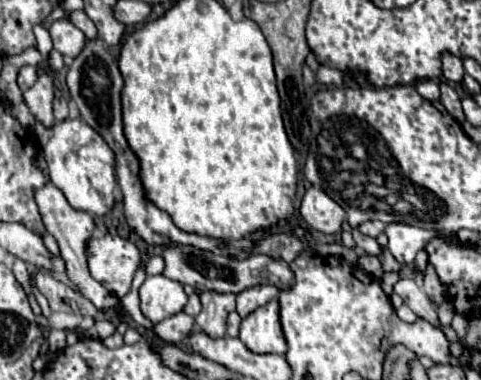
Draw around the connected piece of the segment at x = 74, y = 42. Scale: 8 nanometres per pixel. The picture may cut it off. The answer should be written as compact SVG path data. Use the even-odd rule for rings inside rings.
M63 19L63 21L55 21L49 27L51 39L53 39L53 47L69 57L77 57L85 45L85 35L81 29L77 29L71 21Z

